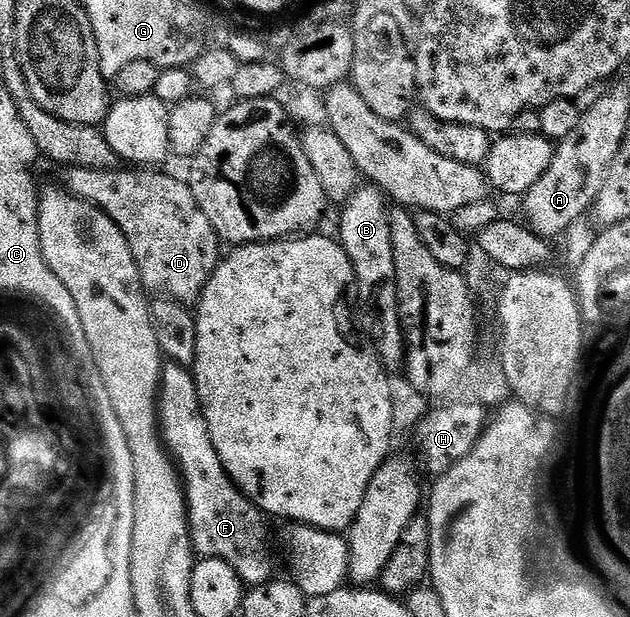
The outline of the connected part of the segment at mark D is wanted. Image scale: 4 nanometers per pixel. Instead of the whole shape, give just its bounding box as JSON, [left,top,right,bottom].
[62,167,221,304]

